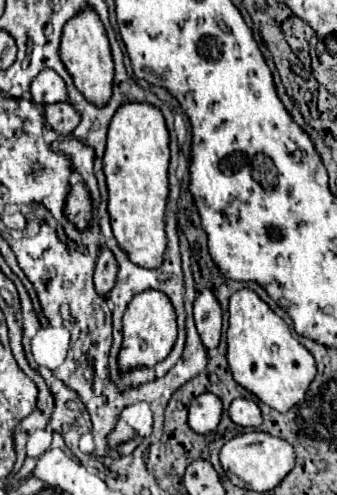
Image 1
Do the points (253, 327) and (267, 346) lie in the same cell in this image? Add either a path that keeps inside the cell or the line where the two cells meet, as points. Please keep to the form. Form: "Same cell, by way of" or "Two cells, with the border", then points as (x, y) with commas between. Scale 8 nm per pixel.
Same cell, by way of (265, 333)

